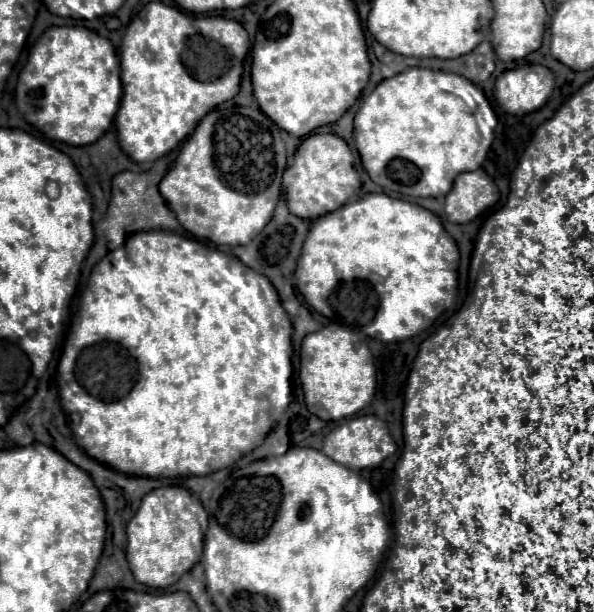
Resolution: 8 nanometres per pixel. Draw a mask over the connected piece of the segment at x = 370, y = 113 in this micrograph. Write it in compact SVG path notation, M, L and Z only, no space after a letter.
M421 67L383 79L371 95L362 98L361 107L355 115L355 145L371 181L381 185L385 191L397 191L411 197L444 195L447 199L447 193L459 173L483 169L494 140L497 116L483 90L476 86L461 75Z

